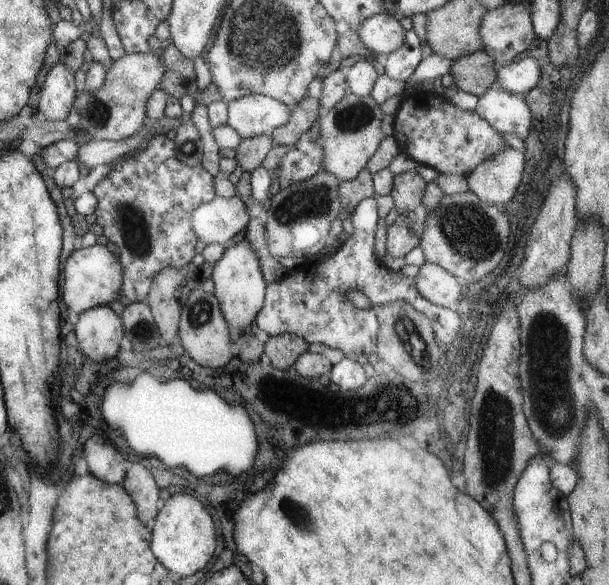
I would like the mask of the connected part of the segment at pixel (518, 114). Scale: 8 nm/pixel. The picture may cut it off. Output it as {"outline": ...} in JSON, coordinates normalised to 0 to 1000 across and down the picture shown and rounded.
{"outline":[[[801,150],[783,166],[780,191],[816,226],[846,229],[859,239],[872,222],[872,191],[856,171],[856,162],[839,161],[823,150]]]}

